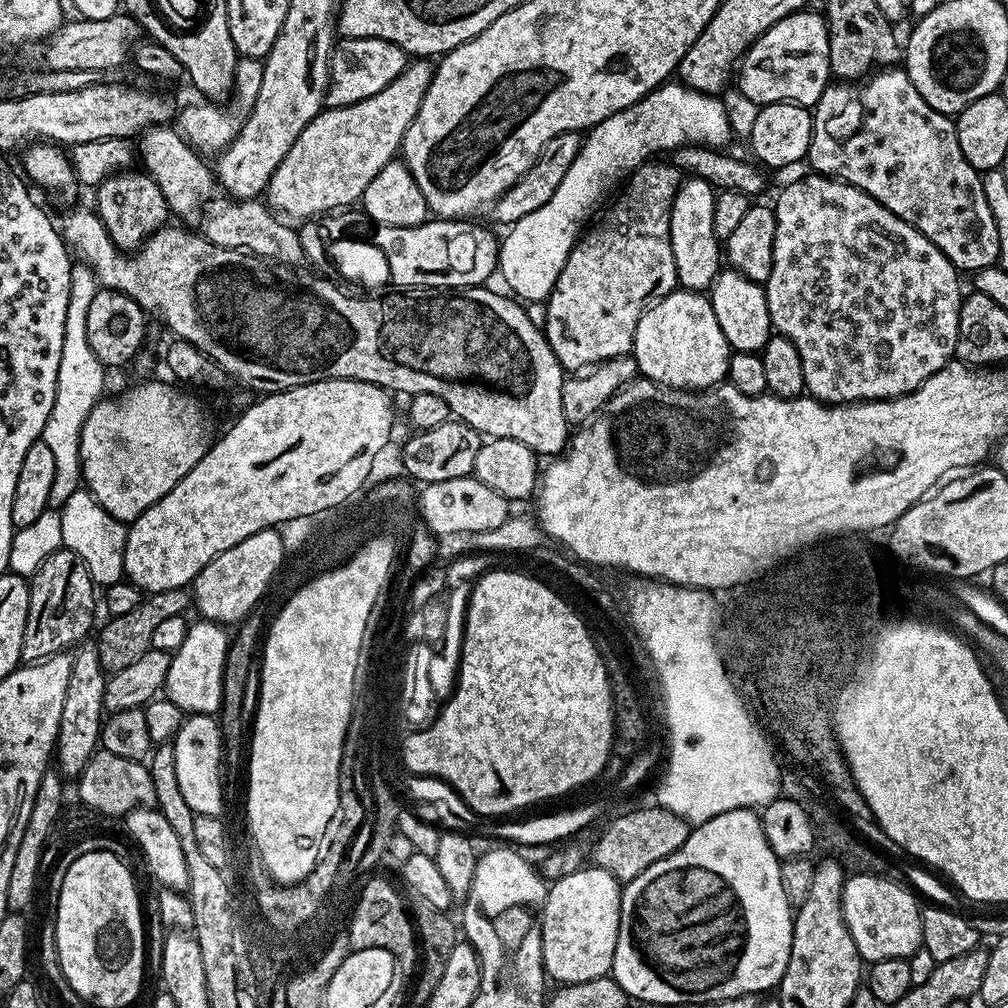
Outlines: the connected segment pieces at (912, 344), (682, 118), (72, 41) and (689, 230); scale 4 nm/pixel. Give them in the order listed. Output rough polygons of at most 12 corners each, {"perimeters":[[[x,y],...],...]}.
{"perimeters":[[[845,180],[774,201],[772,327],[823,404],[956,355],[958,270]],[[665,82],[587,129],[498,272],[547,301],[604,195],[683,144],[723,149],[719,95]],[[128,14],[73,19],[48,37],[49,72],[103,74],[142,36]],[[688,178],[672,203],[681,289],[704,292],[722,271],[716,192]]]}

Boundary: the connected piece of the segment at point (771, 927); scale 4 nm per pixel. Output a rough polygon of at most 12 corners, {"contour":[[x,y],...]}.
{"contour":[[751,808],[623,885],[633,1001],[765,994],[794,908]]}

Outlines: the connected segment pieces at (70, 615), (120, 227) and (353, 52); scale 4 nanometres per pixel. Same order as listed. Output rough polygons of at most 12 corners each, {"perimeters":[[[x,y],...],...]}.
{"perimeters":[[[63,546],[30,577],[24,662],[92,628],[98,592]],[[143,170],[96,185],[94,211],[121,250],[169,223],[166,198]],[[378,38],[332,50],[327,107],[362,102],[402,74],[406,54]]]}

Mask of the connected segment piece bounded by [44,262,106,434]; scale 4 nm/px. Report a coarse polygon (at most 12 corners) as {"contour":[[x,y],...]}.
{"contour":[[83,262],[71,270],[62,362],[45,433],[79,434],[105,395],[86,314],[100,289]]}

